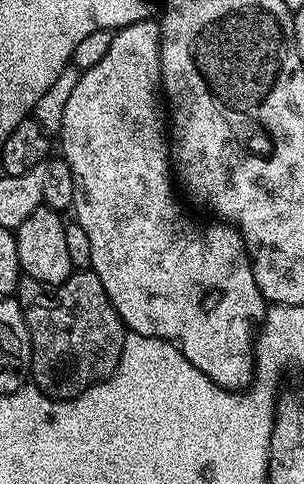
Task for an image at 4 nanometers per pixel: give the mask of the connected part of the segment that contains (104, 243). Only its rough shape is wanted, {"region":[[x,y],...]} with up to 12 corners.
{"region":[[160,25],[62,114],[75,223],[128,332],[221,388],[266,311],[240,230],[172,193]]}

